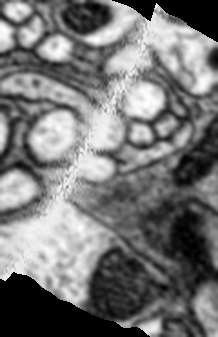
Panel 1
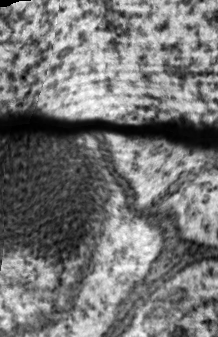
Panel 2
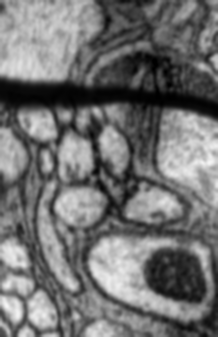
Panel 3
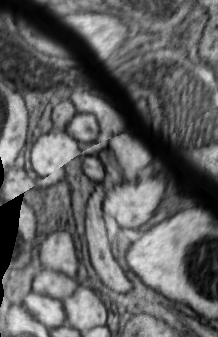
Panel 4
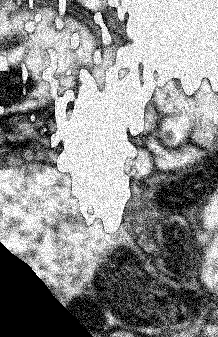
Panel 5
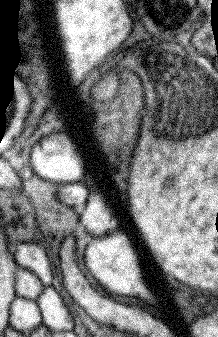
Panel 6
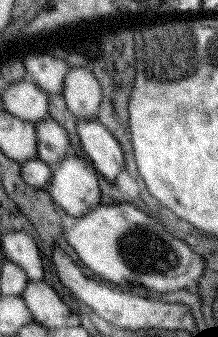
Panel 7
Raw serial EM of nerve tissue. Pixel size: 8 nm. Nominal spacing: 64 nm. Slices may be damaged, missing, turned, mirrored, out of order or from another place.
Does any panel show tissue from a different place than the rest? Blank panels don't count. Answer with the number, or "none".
2

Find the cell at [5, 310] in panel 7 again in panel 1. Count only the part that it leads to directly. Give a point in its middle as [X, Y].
[18, 11]

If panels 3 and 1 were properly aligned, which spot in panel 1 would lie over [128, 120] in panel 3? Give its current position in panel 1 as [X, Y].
[121, 192]

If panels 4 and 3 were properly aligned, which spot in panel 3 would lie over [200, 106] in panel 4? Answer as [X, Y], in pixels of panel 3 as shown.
[201, 87]

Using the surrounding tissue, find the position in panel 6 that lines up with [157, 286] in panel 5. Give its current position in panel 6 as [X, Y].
[162, 87]

